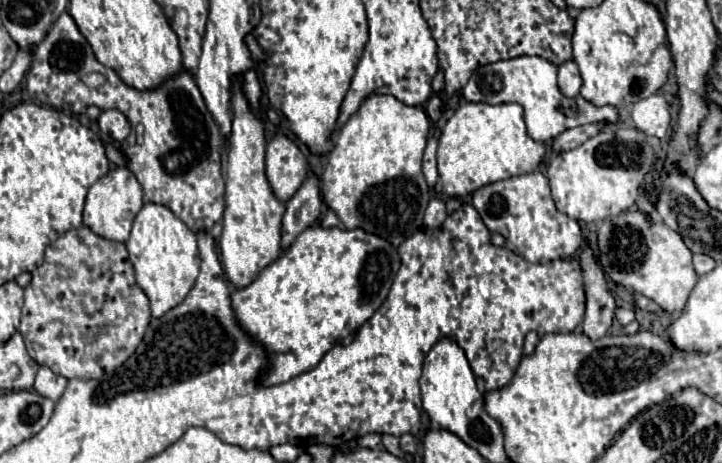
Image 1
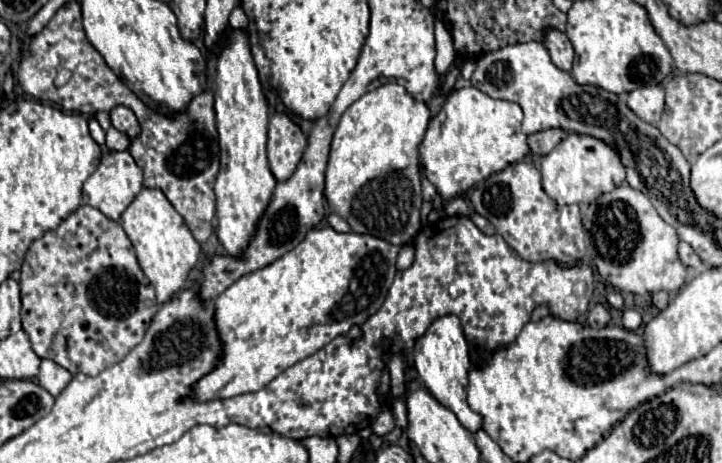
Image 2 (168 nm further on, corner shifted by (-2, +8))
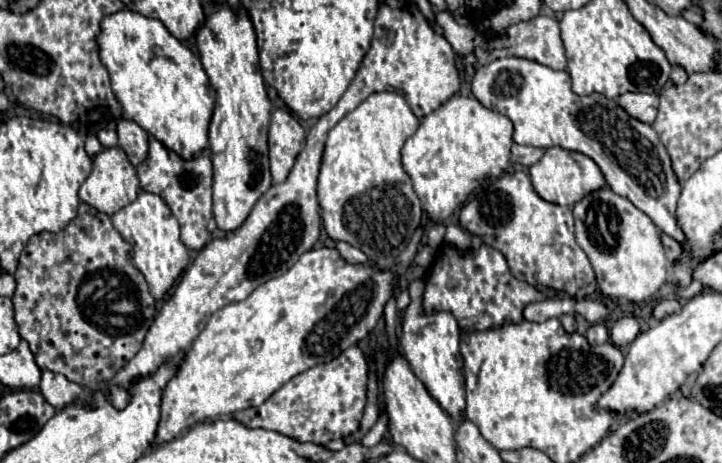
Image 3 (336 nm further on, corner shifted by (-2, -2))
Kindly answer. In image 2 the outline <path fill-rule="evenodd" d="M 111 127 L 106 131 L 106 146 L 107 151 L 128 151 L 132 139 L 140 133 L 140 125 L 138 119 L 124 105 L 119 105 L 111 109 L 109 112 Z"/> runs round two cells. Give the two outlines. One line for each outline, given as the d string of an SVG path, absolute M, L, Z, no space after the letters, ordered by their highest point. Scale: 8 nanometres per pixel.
M119 105L111 109L109 112L111 126L117 129L117 131L121 131L121 133L125 133L125 136L134 139L140 133L140 125L138 123L138 119L129 109L129 107L125 107L124 105Z
M113 126L109 127L106 131L106 146L107 151L128 151L132 139L125 136L125 133L117 131Z

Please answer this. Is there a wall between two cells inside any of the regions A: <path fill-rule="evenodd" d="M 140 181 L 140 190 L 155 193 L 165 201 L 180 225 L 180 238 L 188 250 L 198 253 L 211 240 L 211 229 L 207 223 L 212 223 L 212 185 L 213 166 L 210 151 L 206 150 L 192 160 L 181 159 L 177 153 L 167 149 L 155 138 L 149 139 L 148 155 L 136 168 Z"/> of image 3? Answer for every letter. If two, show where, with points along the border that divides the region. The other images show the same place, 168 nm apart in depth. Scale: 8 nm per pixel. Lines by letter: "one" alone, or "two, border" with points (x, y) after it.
A: one

